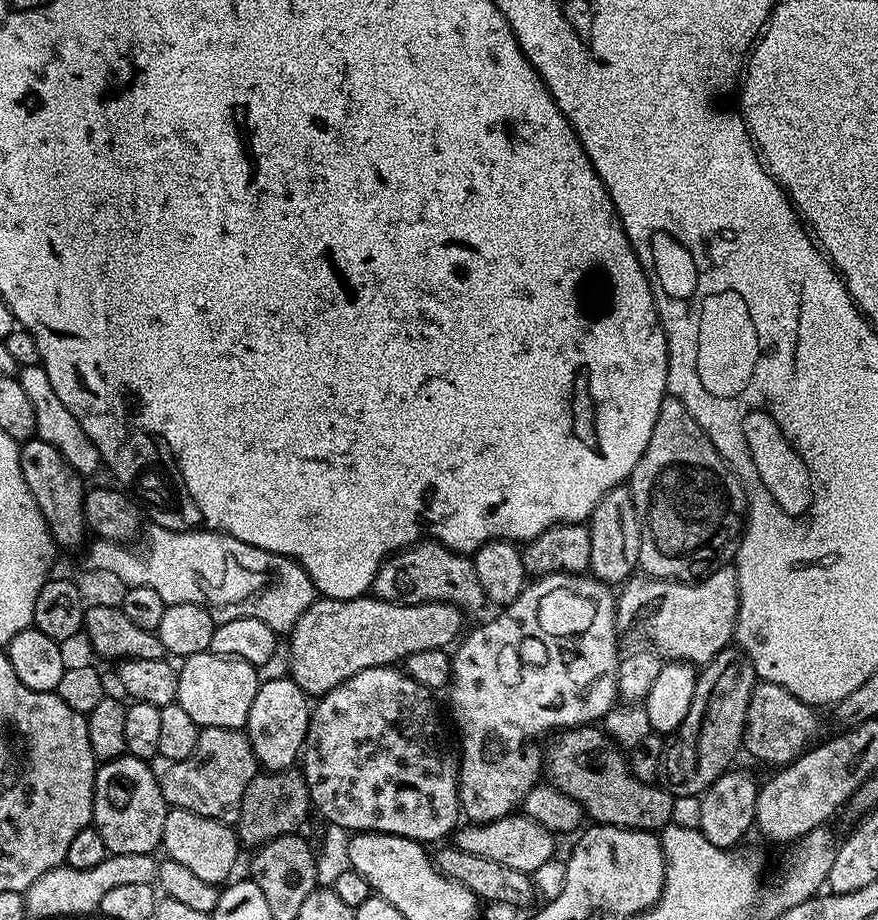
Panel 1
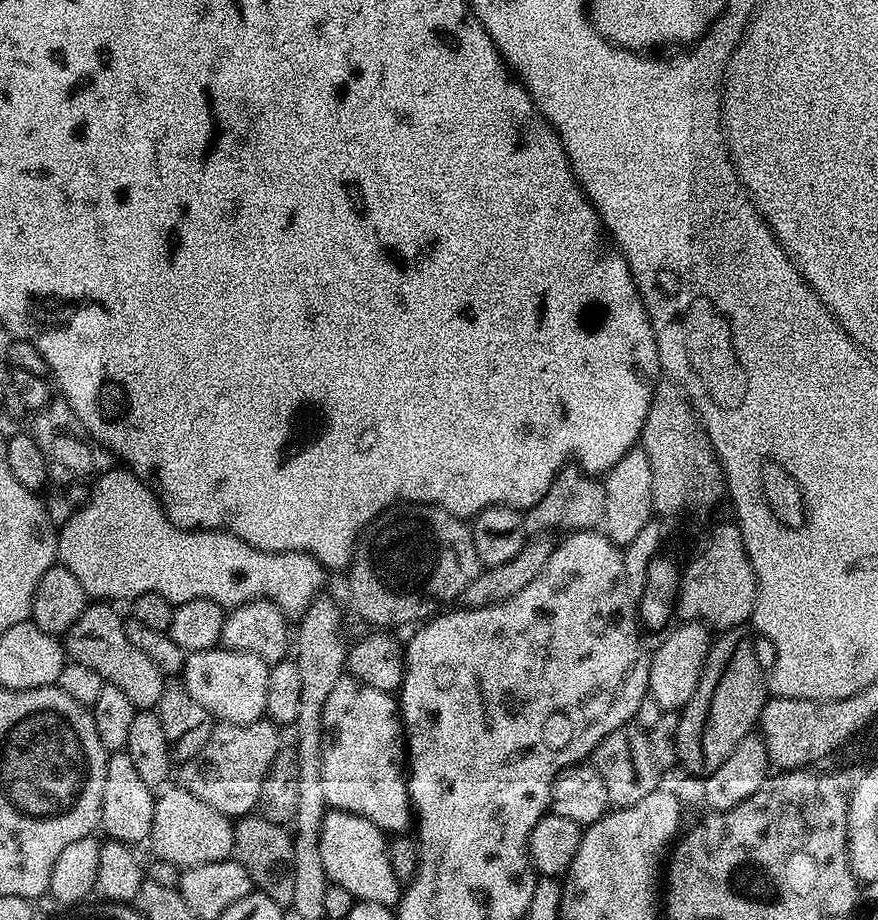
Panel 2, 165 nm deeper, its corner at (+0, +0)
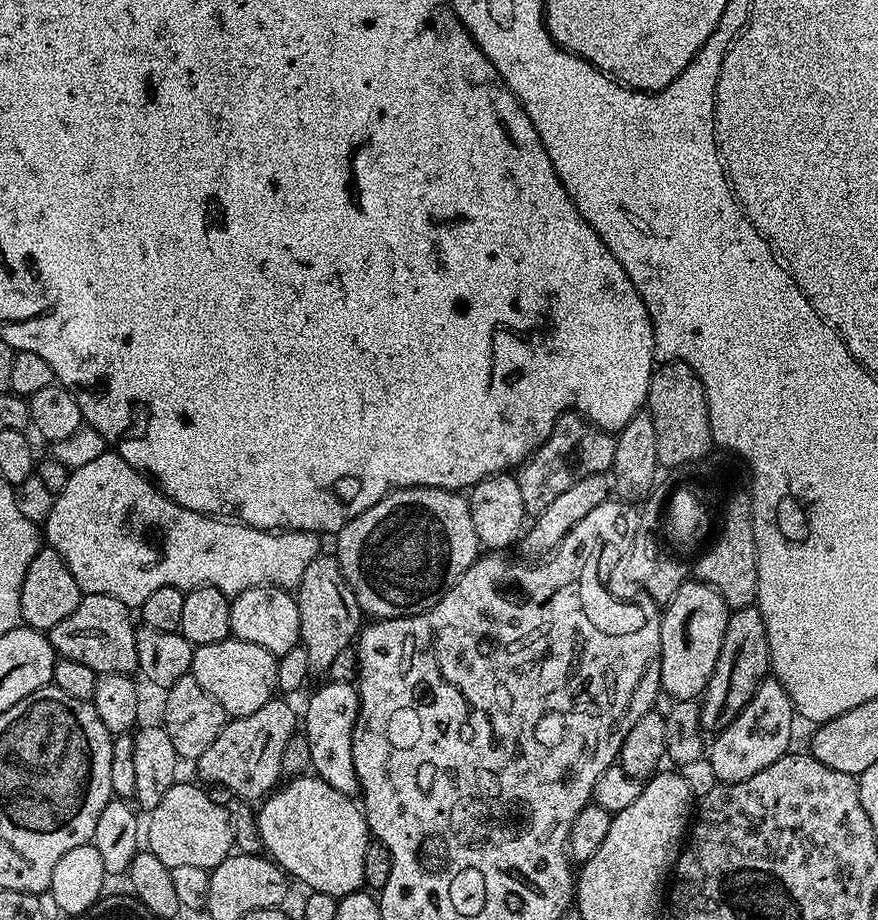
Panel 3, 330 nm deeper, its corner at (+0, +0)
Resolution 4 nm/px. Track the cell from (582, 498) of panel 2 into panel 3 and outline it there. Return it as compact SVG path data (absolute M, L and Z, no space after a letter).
M570 411L556 419L554 430L538 446L535 452L519 465L515 473L518 490L522 490L522 506L529 517L539 516L554 498L558 498L574 482L581 481L590 474L607 472L614 462L616 438L611 432L603 432L585 417Z

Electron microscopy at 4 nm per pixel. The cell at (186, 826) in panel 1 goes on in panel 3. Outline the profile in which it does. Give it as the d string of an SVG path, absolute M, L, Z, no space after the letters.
M183 782L172 784L170 790L166 790L166 794L162 794L162 802L158 802L158 806L150 809L149 816L152 817L149 818L148 824L146 820L147 851L152 852L154 858L158 858L158 862L162 862L162 866L170 869L174 866L202 866L211 870L219 866L234 848L232 818L229 809L223 808L218 801L211 800L199 788L201 785L196 784L183 784Z

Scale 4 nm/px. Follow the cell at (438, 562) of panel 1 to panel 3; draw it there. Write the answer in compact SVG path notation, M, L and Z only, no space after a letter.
M397 488L394 492L388 492L378 502L374 502L374 506L370 506L370 510L366 510L354 519L346 521L340 531L335 533L334 540L336 540L334 555L340 564L340 569L350 586L350 590L354 594L356 605L359 606L365 617L377 620L393 620L394 618L417 616L423 612L428 612L444 597L444 591L450 586L454 586L454 582L458 582L461 574L474 563L482 552L480 539L474 530L474 518L468 505L467 495L460 492L451 492L445 488Z

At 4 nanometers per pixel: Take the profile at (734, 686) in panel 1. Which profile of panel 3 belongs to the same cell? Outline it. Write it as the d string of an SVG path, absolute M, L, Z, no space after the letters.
M755 606L735 609L726 622L722 650L714 666L708 690L702 697L702 720L709 729L719 730L730 723L750 702L756 687L770 672L768 635L760 609Z

